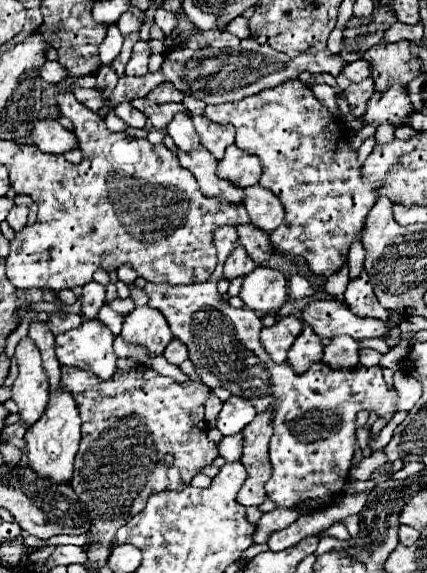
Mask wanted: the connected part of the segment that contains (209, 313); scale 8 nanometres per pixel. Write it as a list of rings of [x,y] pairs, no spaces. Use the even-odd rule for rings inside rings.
[[[223,225],[219,229],[213,231],[213,243],[217,249],[217,269],[215,275],[205,281],[205,283],[191,283],[191,285],[157,285],[157,283],[145,283],[143,291],[149,295],[147,305],[159,309],[175,339],[179,339],[187,351],[189,351],[189,361],[195,365],[195,371],[199,375],[199,379],[209,387],[209,389],[229,389],[231,395],[239,395],[245,397],[257,413],[269,411],[273,413],[273,437],[269,443],[269,459],[273,465],[273,475],[265,485],[267,495],[279,505],[279,507],[295,507],[301,501],[311,501],[313,509],[325,507],[323,503],[331,505],[341,493],[343,493],[343,485],[347,481],[347,471],[351,467],[351,459],[353,459],[353,451],[355,451],[355,415],[363,409],[367,411],[377,411],[379,417],[391,419],[395,413],[395,391],[387,387],[381,367],[353,367],[353,369],[331,369],[325,363],[311,363],[311,367],[299,375],[293,371],[293,367],[287,363],[287,367],[275,365],[269,355],[265,353],[265,349],[259,343],[259,331],[261,331],[261,317],[251,311],[251,309],[235,309],[231,307],[217,291],[217,281],[223,277],[223,263],[227,259],[227,255],[231,253],[231,249],[237,243],[237,233],[235,227],[231,225]],[[255,363],[263,363],[263,367],[251,367]]]

